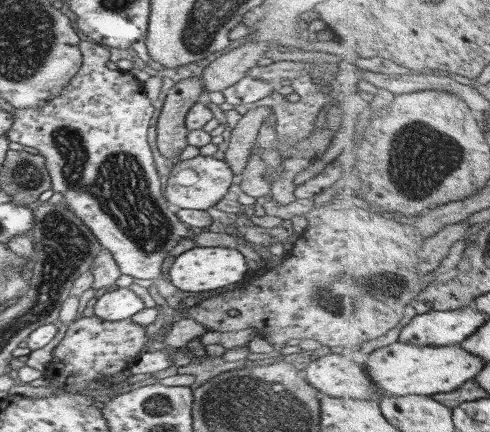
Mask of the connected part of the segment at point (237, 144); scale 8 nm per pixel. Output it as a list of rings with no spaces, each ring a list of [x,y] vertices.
[[[248,106],[241,112],[241,118],[235,127],[230,131],[228,139],[228,149],[225,152],[225,164],[233,174],[241,173],[244,170],[248,152],[254,147],[257,130],[263,121],[271,115],[271,107]]]

